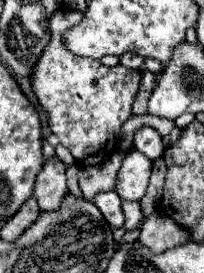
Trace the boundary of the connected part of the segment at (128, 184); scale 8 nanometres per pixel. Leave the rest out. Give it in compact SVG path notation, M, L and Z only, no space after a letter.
M132 151L122 161L122 167L118 171L118 183L114 191L120 195L120 199L140 201L146 195L150 171L152 171L152 161L144 157L142 153Z

